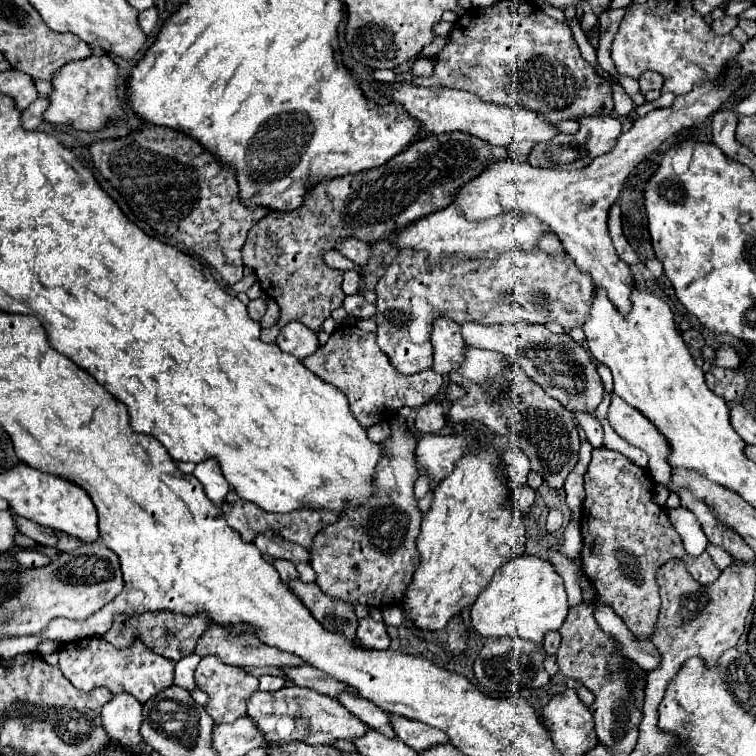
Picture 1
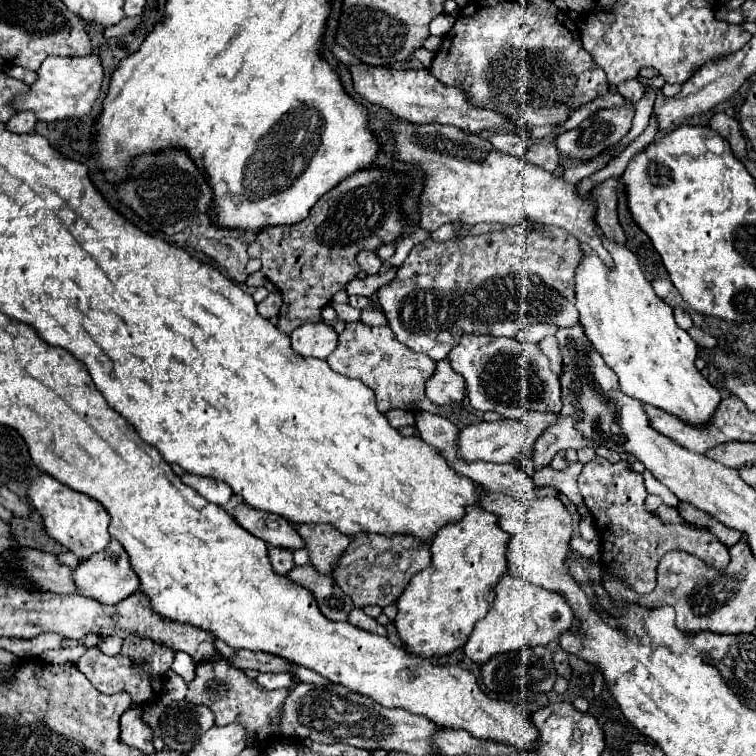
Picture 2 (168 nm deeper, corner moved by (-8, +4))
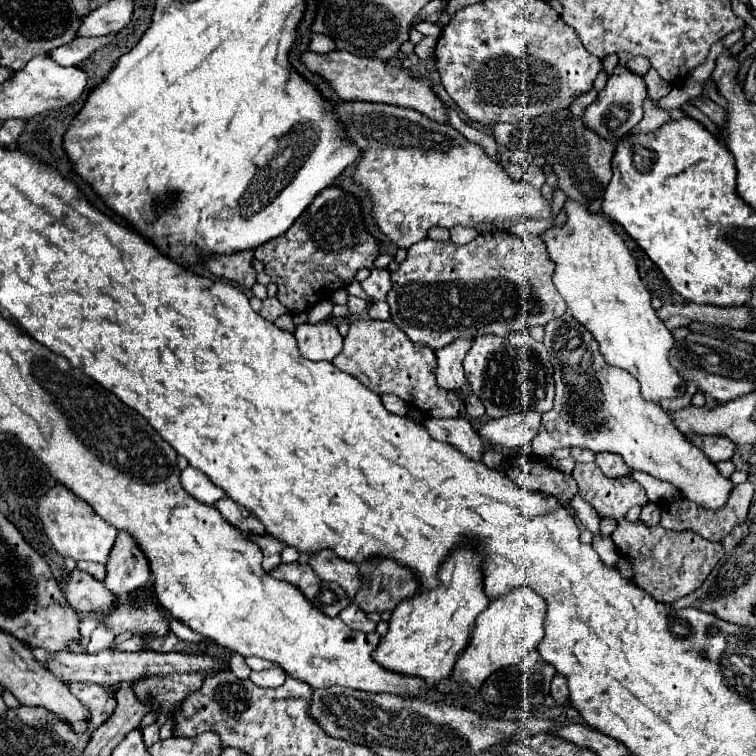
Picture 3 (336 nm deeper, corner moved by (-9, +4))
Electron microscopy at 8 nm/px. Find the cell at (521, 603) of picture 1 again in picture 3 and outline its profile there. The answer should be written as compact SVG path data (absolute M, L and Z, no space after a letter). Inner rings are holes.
M517 588L503 596L503 600L493 600L483 614L477 616L475 630L463 654L459 656L451 680L479 688L495 670L519 664L531 650L537 648L543 638L543 620L547 604L531 588Z

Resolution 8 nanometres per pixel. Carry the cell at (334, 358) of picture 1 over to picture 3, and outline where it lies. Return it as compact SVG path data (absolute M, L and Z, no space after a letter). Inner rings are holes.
M355 320L345 336L343 350L335 356L333 364L355 376L375 394L397 394L409 406L421 410L425 416L439 416L439 418L455 418L465 414L463 402L457 394L447 392L435 384L433 372L433 350L425 348L423 344L411 342L409 336L399 330L391 320Z

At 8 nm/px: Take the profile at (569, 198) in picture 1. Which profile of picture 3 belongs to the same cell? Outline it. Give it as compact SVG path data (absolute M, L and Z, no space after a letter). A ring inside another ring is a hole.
M359 100L335 102L333 114L337 116L337 124L345 132L345 138L359 146L359 150L363 150L351 180L367 192L373 204L371 216L377 228L397 248L411 248L415 242L427 238L427 230L433 226L453 228L457 224L475 226L479 222L491 222L495 228L499 228L501 224L507 224L513 218L547 220L551 216L551 206L537 188L529 188L523 182L511 180L503 166L493 162L479 144L469 142L449 124L433 122L421 112L413 112L409 108Z

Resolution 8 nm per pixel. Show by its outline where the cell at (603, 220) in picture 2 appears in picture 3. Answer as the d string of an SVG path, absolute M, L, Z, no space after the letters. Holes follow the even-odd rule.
M569 108L545 112L533 120L523 120L517 124L497 124L493 128L493 136L499 146L509 150L529 148L535 156L543 158L545 164L551 166L551 172L559 178L559 188L571 200L579 200L581 204L585 202L591 212L601 212L603 188L611 180L611 156L615 144L585 128L583 120L573 120Z

